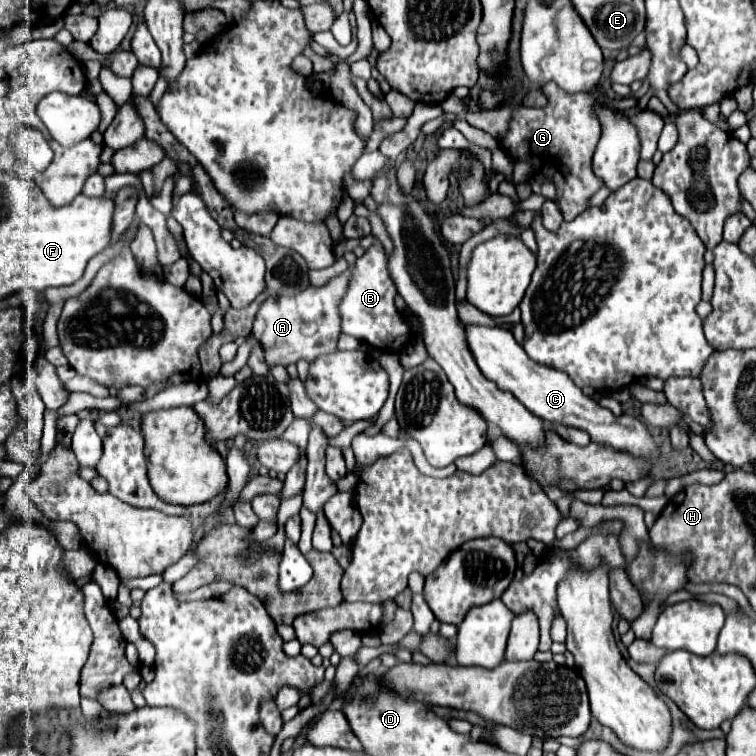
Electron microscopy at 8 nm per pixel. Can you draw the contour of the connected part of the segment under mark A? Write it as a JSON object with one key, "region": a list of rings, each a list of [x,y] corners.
{"region":[[[335,277],[323,287],[309,287],[301,291],[297,297],[273,297],[261,305],[253,325],[253,335],[263,345],[269,369],[275,365],[295,365],[301,359],[313,363],[319,355],[337,351],[337,339],[341,335],[339,303],[345,291],[347,289],[337,289]]]}

